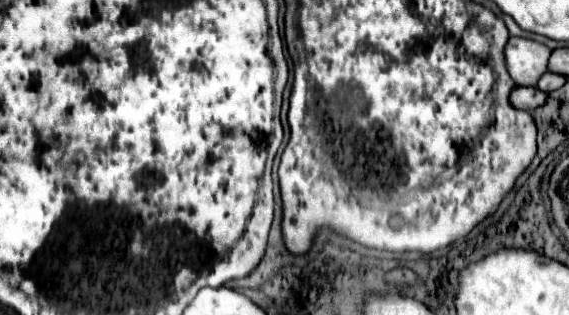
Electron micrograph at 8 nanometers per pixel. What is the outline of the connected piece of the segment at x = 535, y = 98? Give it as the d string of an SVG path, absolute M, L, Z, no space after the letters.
M515 87L509 95L509 101L515 109L523 111L533 111L535 107L543 105L547 99L547 93L539 91L537 87Z

